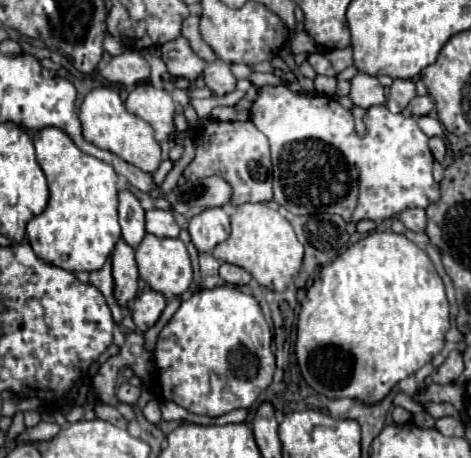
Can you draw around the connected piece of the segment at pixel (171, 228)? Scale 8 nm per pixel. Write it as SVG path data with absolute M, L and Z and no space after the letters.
M148 210L146 212L146 232L154 234L154 236L168 236L168 238L178 238L178 232L180 232L180 226L176 224L174 216L170 212L164 212L164 210Z

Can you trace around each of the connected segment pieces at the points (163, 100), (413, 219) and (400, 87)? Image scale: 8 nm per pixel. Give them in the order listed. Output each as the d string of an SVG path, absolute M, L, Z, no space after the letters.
M150 82L146 84L138 84L126 98L126 108L140 116L142 120L146 120L152 130L154 130L154 138L158 142L166 142L168 136L174 130L174 100L172 96L164 90L164 88L156 88Z
M422 208L402 210L394 218L398 218L408 230L414 230L414 232L424 232L424 228L426 228L426 212Z
M394 80L390 86L388 110L390 112L402 112L414 96L416 96L416 86L412 80Z

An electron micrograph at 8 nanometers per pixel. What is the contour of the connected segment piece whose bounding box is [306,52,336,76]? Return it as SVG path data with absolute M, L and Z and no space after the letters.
M308 54L308 58L306 58L308 62L310 62L310 66L316 70L316 74L324 74L324 76L336 76L336 72L334 72L334 68L332 68L332 64L328 62L328 58L324 56L324 54Z

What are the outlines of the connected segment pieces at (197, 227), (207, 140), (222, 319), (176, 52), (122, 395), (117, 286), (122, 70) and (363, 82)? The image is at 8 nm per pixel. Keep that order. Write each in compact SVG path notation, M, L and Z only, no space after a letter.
M206 208L202 214L190 218L188 232L196 250L210 254L230 236L230 218L224 208Z
M210 120L206 126L194 132L196 156L184 170L186 180L204 176L222 176L232 184L232 204L240 206L246 202L270 202L272 200L272 164L268 138L250 122L220 122Z
M218 286L212 290L202 288L200 292L194 292L162 328L154 348L162 398L180 404L188 412L206 416L222 416L238 408L250 408L258 400L260 392L268 388L276 370L276 358L270 350L270 342L272 332L254 296L240 292L236 286Z
M182 36L162 46L162 60L174 78L186 78L190 82L196 80L204 70L204 62L194 56L190 44L186 44L186 38Z
M118 386L118 390L116 390L116 398L124 404L136 404L138 396L140 396L138 386Z
M120 240L112 254L112 276L114 276L114 300L120 306L128 306L138 292L138 268L134 260L134 248Z
M126 50L120 56L114 56L104 68L102 76L112 82L112 84L124 84L124 86L134 86L142 80L148 80L150 76L150 66L144 60L144 56L136 50Z
M356 74L350 84L352 84L352 88L350 88L350 100L356 106L368 110L372 106L384 104L386 96L384 96L384 88L378 82L378 78L368 76L368 74Z

